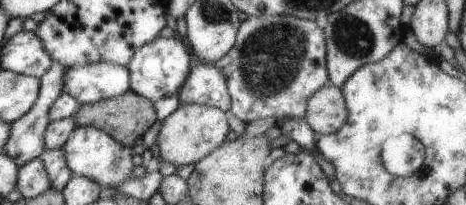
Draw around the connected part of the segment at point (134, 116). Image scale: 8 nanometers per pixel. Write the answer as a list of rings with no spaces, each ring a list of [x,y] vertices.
[[[132,90],[112,97],[112,99],[102,99],[92,103],[81,104],[78,107],[78,111],[72,115],[72,119],[76,121],[76,127],[95,127],[100,131],[105,131],[110,137],[128,147],[135,147],[134,141],[138,137],[143,137],[144,133],[157,120],[154,102]]]

